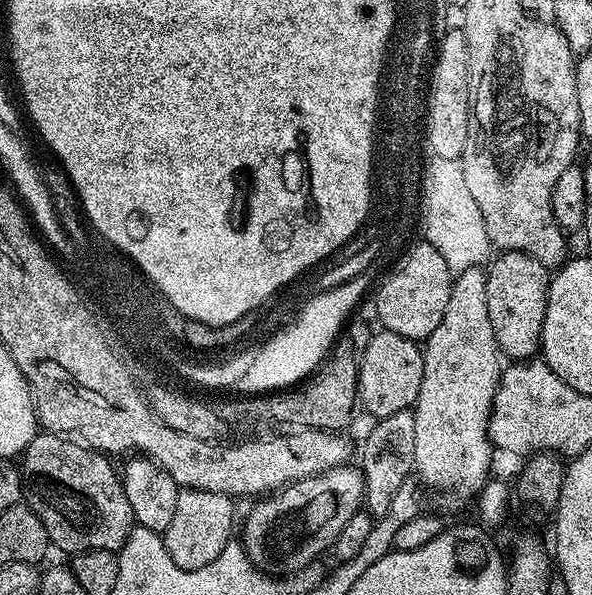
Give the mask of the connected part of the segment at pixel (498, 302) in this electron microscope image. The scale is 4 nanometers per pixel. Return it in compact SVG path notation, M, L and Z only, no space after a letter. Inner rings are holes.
M503 251L498 256L485 269L487 274L485 299L489 303L489 319L493 323L493 335L504 358L534 358L540 352L543 340L547 289L551 286L552 274L548 266L533 259L533 255L528 253Z

